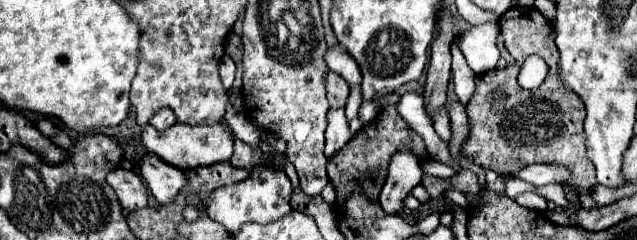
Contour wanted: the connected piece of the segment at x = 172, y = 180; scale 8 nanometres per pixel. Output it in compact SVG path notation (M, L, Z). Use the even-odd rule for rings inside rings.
M147 153L141 157L139 169L141 169L141 177L149 185L153 197L161 205L173 203L187 183L187 175L183 169L177 169L177 167L165 163L163 159L159 159L153 153Z

